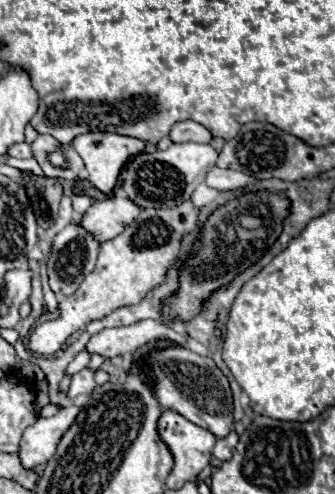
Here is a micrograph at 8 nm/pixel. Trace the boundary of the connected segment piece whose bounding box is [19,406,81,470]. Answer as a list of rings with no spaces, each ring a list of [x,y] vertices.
[[[77,406],[61,408],[51,418],[37,418],[37,422],[23,432],[19,444],[19,458],[25,470],[33,470],[53,458],[61,436],[67,432],[69,424],[73,424],[79,410],[81,408]]]

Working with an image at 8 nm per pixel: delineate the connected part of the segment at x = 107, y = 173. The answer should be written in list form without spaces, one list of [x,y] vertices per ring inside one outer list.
[[[87,132],[79,134],[71,146],[83,158],[93,186],[105,194],[111,194],[121,168],[133,156],[143,152],[145,142],[113,132]]]

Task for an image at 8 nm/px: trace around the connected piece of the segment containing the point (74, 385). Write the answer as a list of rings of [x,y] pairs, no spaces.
[[[89,368],[77,372],[73,378],[71,378],[71,386],[67,390],[67,396],[73,400],[75,396],[83,396],[83,394],[89,394],[93,388],[95,388],[95,380],[93,380],[93,372]]]

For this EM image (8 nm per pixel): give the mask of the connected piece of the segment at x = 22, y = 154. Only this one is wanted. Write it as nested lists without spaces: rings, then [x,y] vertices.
[[[27,142],[13,144],[13,146],[7,150],[7,154],[13,156],[13,158],[31,158],[31,156],[33,156],[33,154],[31,154],[31,148],[29,148]]]

